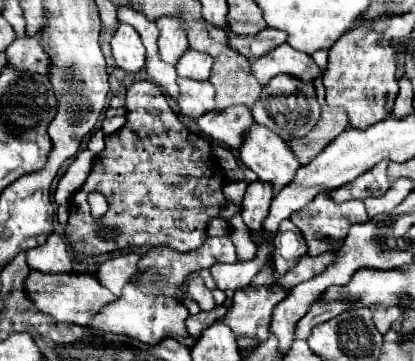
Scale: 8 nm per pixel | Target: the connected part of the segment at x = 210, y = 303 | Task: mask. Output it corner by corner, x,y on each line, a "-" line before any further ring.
196,276
196,278
190,280
190,288
188,288
188,290
190,290
192,298
200,304
200,308
202,308
204,312
210,312
210,310
216,306
214,296
212,296
212,290
206,288
206,284
204,284
204,280
202,280
200,276

